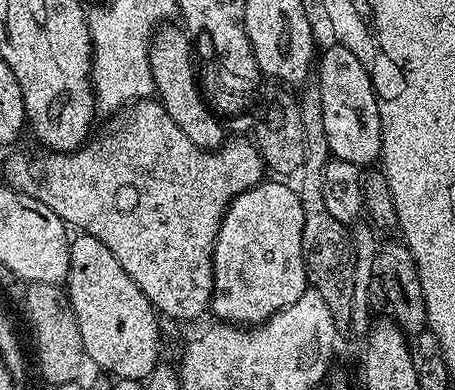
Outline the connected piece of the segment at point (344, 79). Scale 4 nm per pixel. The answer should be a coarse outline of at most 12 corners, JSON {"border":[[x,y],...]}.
{"border":[[358,55],[318,57],[331,156],[372,167],[378,99]]}

